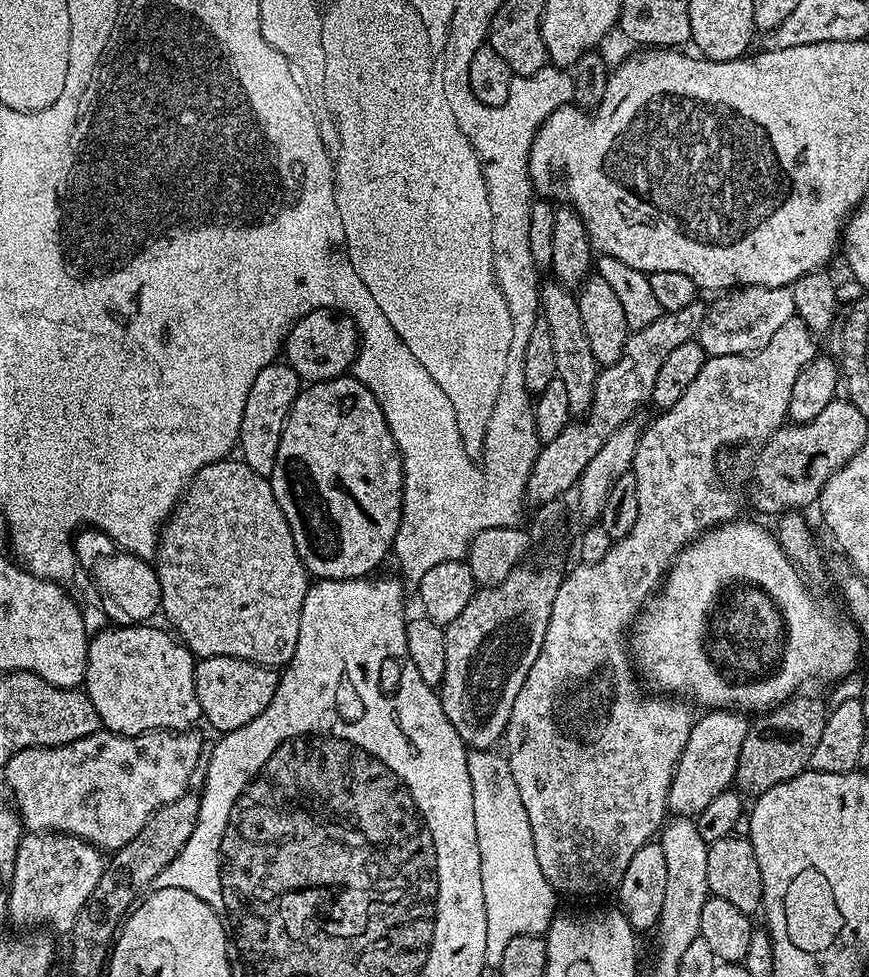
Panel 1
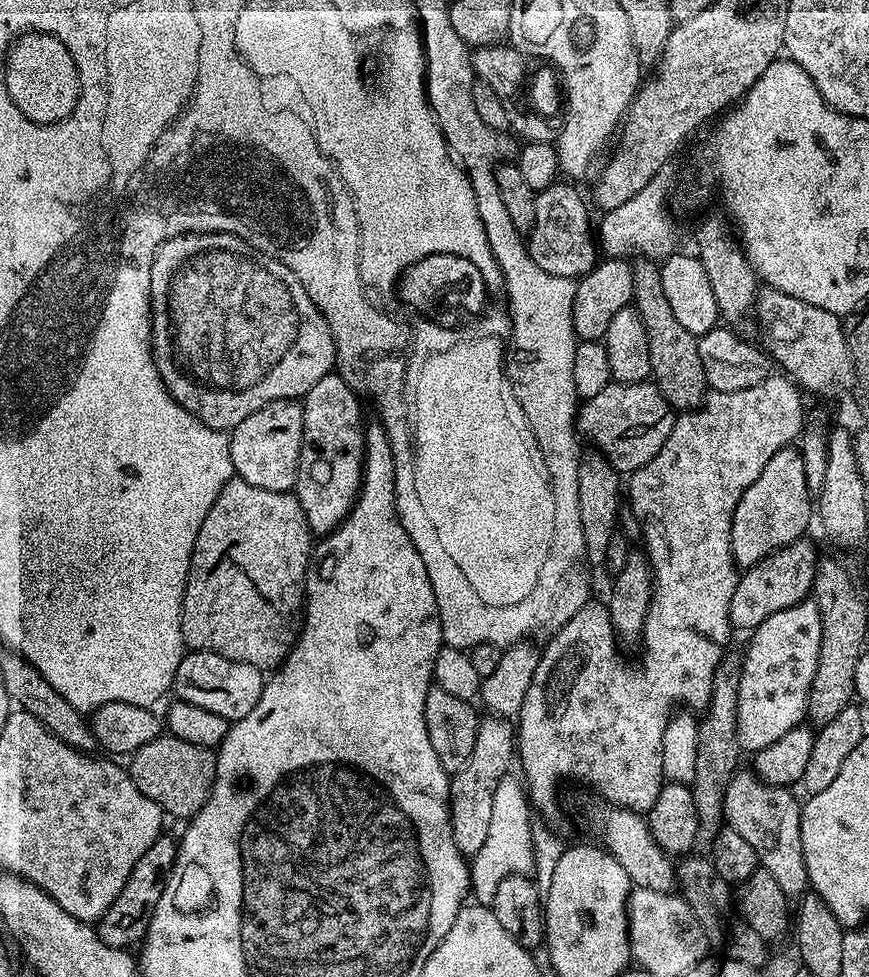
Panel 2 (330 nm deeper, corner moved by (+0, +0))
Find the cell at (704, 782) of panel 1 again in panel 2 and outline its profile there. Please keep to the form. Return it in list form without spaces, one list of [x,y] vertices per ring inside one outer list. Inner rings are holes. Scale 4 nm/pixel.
[[[809,598],[786,610],[778,610],[778,614],[770,614],[770,618],[766,618],[762,622],[762,626],[751,629],[749,636],[752,637],[748,640],[748,649],[743,649],[742,652],[742,678],[738,682],[738,742],[745,753],[755,754],[766,746],[770,746],[770,742],[778,742],[778,738],[782,738],[782,734],[786,734],[799,724],[805,723],[808,715],[810,686],[814,682],[814,670],[818,670],[818,650],[822,646],[822,618],[815,599]]]

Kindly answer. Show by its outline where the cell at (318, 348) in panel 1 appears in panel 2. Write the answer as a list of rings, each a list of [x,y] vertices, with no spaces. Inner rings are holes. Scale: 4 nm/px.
[[[188,232],[184,236],[170,238],[156,251],[154,262],[150,266],[150,313],[152,334],[154,337],[154,355],[160,371],[162,382],[168,388],[168,393],[180,404],[190,410],[206,426],[231,430],[242,422],[242,418],[250,418],[254,410],[262,410],[266,402],[275,400],[295,400],[303,398],[311,388],[318,386],[322,378],[326,378],[336,366],[336,347],[330,334],[330,326],[326,318],[314,306],[310,294],[298,282],[294,270],[286,266],[278,258],[258,250],[248,240],[238,238],[229,232]]]

